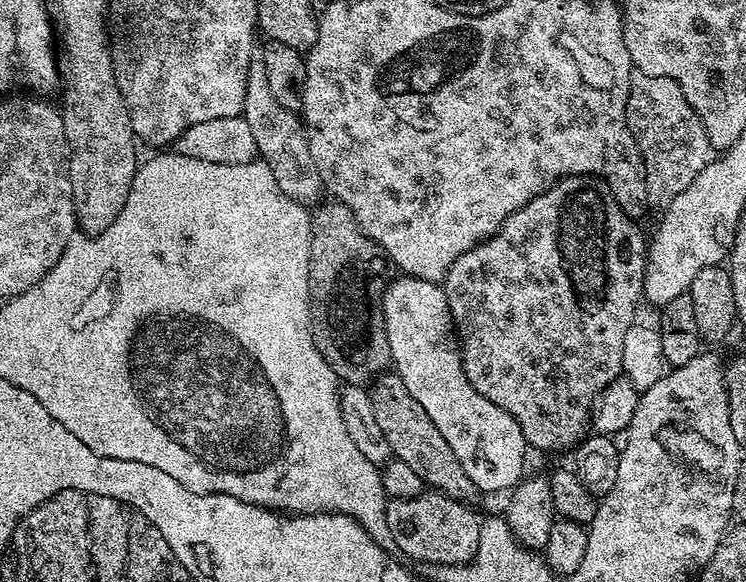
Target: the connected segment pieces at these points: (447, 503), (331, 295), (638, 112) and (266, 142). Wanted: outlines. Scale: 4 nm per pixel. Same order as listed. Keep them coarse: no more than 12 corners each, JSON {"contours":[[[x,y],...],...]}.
{"contours":[[[425,490],[389,499],[397,553],[421,564],[465,564],[481,517]],[[344,204],[311,213],[312,340],[337,381],[392,362],[390,264]],[[633,75],[626,118],[649,205],[666,206],[714,149],[678,82]],[[263,59],[246,74],[243,118],[274,182],[321,203],[301,117],[274,98]]]}

